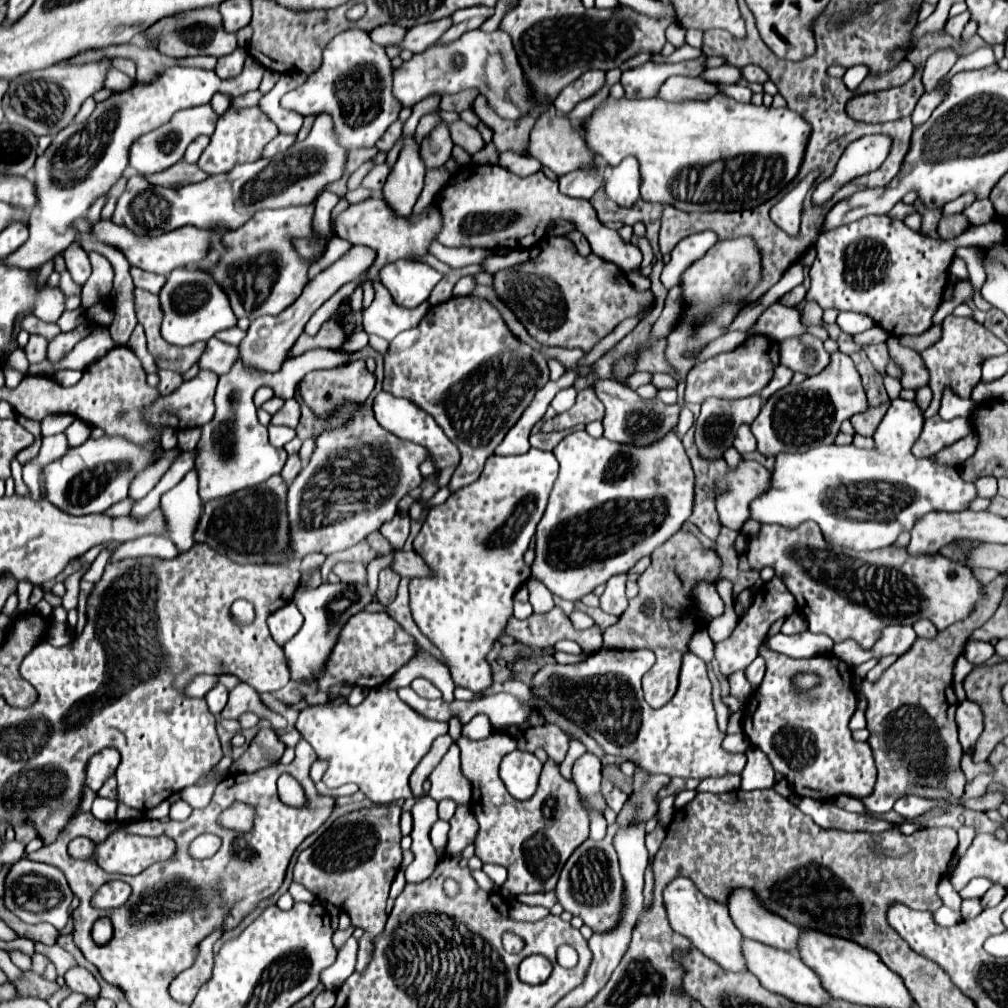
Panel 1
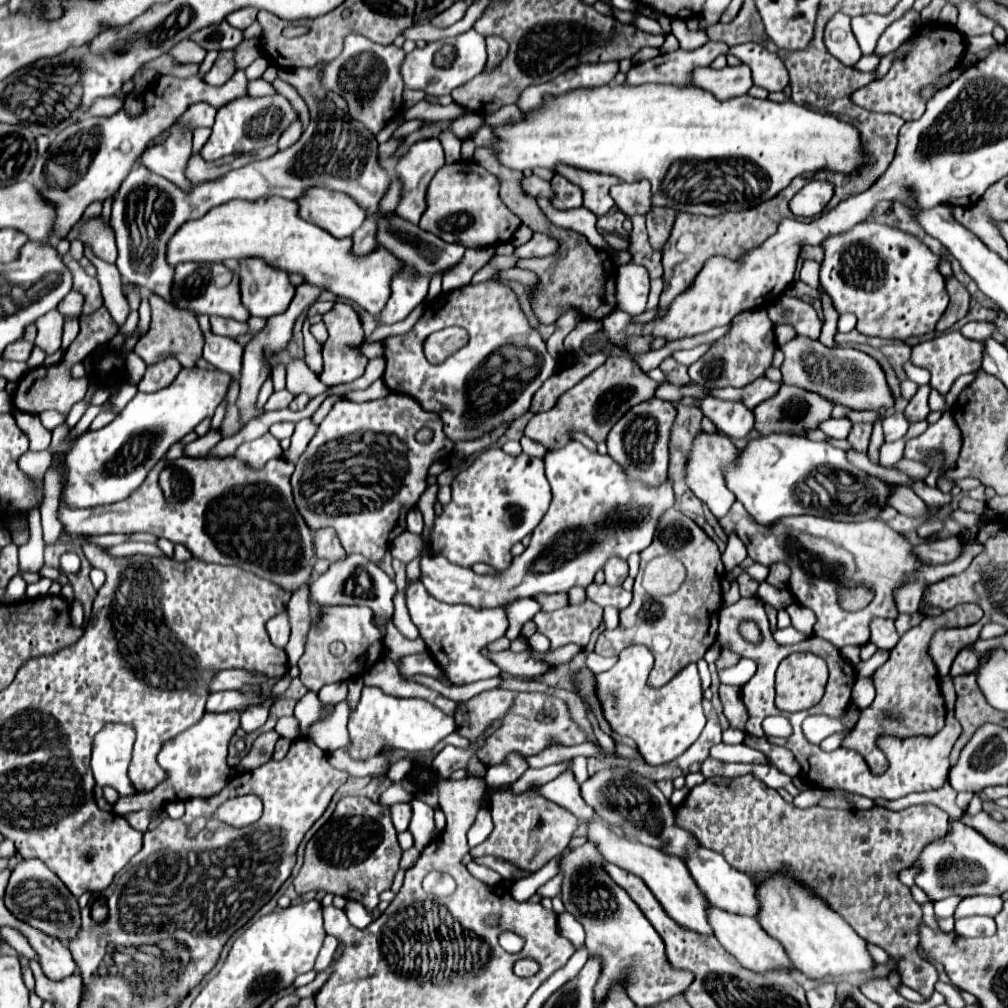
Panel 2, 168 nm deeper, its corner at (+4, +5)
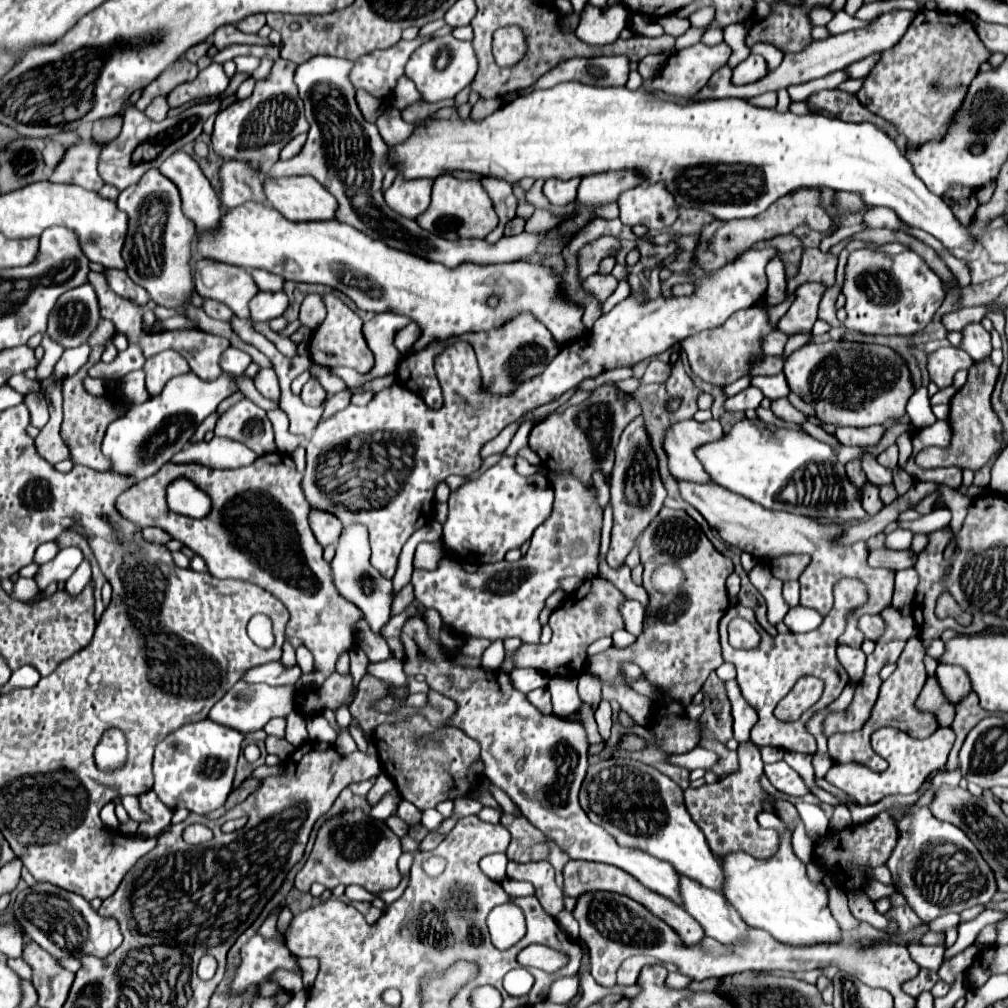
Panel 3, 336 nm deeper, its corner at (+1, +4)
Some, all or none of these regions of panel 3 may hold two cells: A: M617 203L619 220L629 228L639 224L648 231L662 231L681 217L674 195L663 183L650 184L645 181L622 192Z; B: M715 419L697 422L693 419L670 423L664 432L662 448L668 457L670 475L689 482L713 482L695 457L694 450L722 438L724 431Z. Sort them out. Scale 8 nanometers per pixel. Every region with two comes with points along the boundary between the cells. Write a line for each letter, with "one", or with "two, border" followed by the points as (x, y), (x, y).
A: one
B: one

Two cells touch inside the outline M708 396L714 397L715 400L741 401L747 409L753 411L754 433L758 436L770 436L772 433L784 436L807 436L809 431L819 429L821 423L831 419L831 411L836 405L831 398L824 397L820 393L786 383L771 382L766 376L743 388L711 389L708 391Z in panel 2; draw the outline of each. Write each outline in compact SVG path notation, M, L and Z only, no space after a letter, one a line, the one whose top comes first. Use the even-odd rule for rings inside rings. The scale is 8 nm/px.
M763 376L743 388L711 389L708 391L708 396L714 397L715 400L741 401L747 409L753 410L756 405L760 405L767 398L774 397L778 389L780 389L780 383L771 382L770 379Z
M782 383L774 397L767 398L752 410L754 433L758 436L770 436L772 433L780 433L784 436L807 436L809 431L819 429L821 423L831 419L831 411L835 405L831 398L824 397L820 393Z

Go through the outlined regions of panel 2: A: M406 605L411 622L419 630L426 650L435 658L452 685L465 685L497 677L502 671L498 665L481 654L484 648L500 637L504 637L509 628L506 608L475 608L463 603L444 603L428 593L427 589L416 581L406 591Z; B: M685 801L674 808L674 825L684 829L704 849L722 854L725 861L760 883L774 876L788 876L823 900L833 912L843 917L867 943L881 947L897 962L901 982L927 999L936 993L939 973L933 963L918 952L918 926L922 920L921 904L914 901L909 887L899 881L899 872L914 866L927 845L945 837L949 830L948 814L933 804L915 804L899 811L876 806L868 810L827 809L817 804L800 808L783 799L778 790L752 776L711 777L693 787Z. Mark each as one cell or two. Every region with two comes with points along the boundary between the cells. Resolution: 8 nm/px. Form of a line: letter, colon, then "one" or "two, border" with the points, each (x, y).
A: one
B: one

